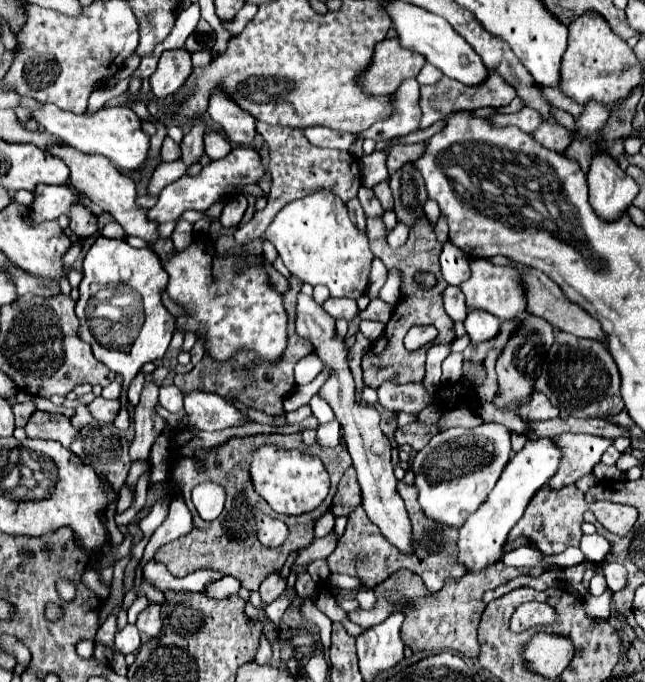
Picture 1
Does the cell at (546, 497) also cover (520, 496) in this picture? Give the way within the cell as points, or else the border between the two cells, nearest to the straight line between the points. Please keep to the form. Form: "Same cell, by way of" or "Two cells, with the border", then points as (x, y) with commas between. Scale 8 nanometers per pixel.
Two cells, with the border (508, 542), (509, 533), (514, 529), (517, 521), (524, 518), (525, 509), (528, 508), (532, 498), (536, 496), (537, 491), (545, 483), (549, 482)

